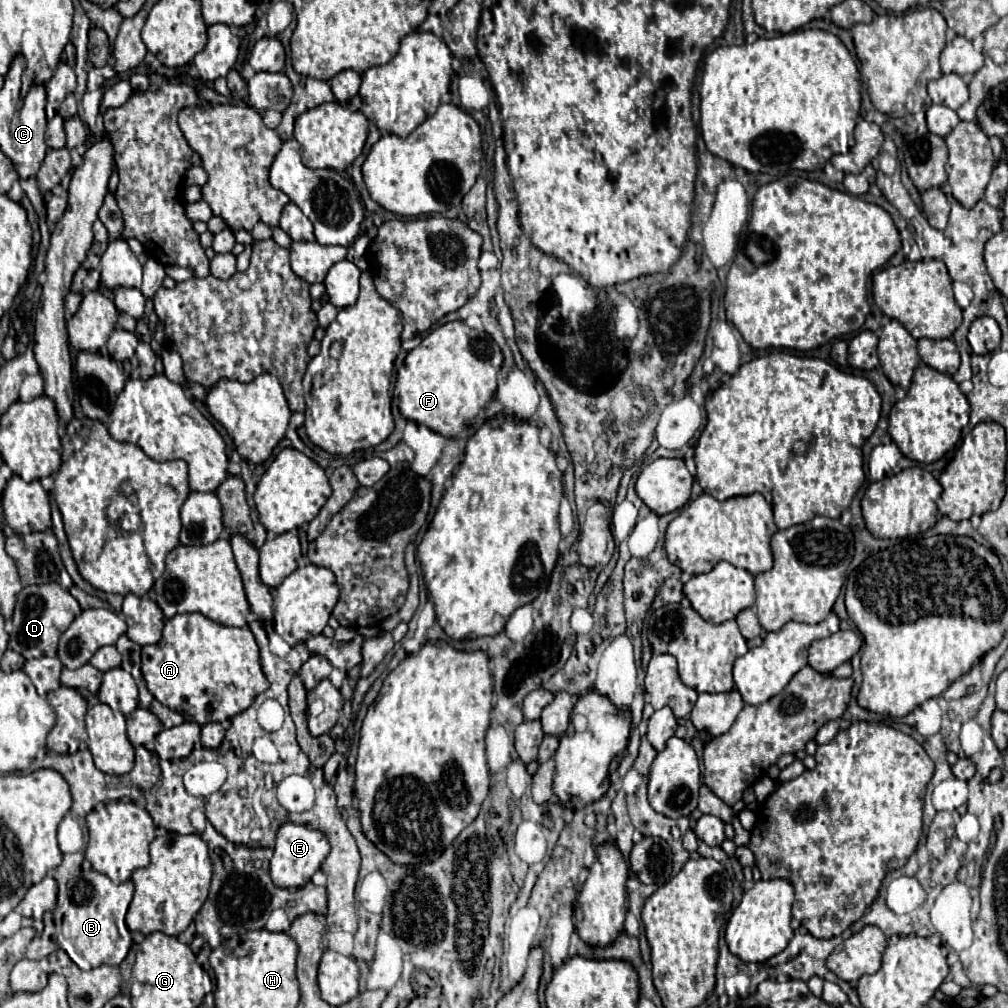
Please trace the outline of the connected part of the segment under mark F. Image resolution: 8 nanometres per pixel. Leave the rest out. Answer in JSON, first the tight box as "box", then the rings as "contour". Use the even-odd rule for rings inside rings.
{"box":[397,321,501,437],"contour":[[[463,321],[445,323],[409,351],[405,367],[397,371],[399,411],[405,419],[423,423],[443,437],[455,437],[463,431],[463,421],[473,419],[495,395],[499,367],[501,349],[491,337],[467,327]]]}

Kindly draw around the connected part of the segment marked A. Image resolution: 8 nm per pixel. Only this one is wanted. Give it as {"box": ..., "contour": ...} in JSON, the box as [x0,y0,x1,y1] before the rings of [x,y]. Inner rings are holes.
{"box":[141,613,269,725],"contour":[[[181,613],[165,621],[163,639],[157,645],[145,645],[141,649],[141,671],[147,683],[147,689],[153,693],[157,701],[165,707],[179,711],[185,719],[205,725],[209,721],[227,721],[241,711],[245,711],[259,693],[269,689],[269,681],[261,669],[259,649],[251,629],[245,627],[225,627],[221,623],[211,621],[201,613]]]}

